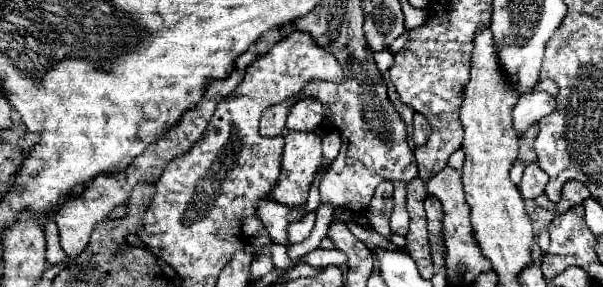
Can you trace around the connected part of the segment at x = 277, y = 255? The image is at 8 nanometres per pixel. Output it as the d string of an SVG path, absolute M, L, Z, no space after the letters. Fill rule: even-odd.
M273 244L273 246L271 246L271 255L276 268L286 269L291 265L286 246Z

